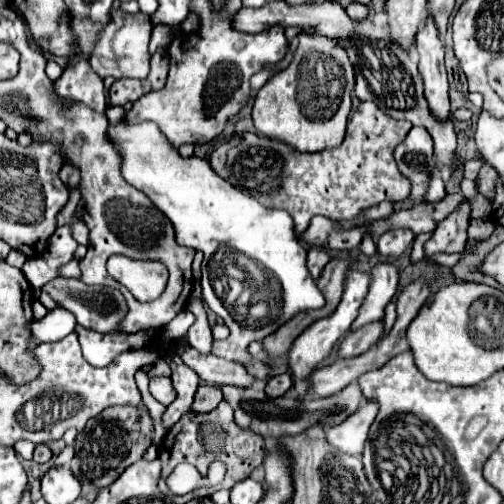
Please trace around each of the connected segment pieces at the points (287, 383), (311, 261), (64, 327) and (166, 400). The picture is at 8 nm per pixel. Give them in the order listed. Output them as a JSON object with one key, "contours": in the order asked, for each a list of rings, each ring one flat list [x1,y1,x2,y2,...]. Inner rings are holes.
{"contours":[[[282,373,282,375,274,375,268,383,266,383,266,393,270,397,280,397,284,395,290,387,292,387,292,377,288,373]],[[312,247,308,251,308,269,310,269,310,273,312,273,314,279,320,279,322,271,330,263,330,259,332,257,324,249,320,249,320,247]],[[52,309,46,313,44,319,30,323,30,329,34,331,34,339,38,341,60,341,66,335,70,335,76,327,76,319,66,309]],[[152,377,150,379,150,393,162,405,170,405,176,399,176,391,172,387,172,379,168,379,168,377]]]}

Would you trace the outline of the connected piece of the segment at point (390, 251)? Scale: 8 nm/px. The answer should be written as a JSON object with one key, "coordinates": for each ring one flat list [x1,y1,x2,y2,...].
{"coordinates":[[394,229,380,235,376,247,384,259,398,259,414,241,414,233,410,229]]}

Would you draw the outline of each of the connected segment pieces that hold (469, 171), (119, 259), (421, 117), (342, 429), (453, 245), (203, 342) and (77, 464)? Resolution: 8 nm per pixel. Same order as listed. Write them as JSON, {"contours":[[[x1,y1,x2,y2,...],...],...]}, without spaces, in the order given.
{"contours":[[[476,157,476,159,466,161,466,163,464,163,464,175,462,175,462,177,476,181,478,171,480,171,484,165,486,165,486,159,482,159,482,157]],[[112,255,106,267,108,275,122,283,140,303,158,299,168,283,168,271,162,263,134,261,124,255]],[[278,1,278,3,268,3,266,7,260,7,260,9,244,7,230,17,230,25,236,31,248,33,248,35,256,35,274,25,316,27,324,37,334,39,340,47,346,49,350,63,354,67,354,73,356,73,356,97,360,101,376,103,382,111,386,111,394,119,406,119,412,125,426,127,436,141,436,157,440,161,448,163,452,169,456,167,456,163,454,163,456,133,454,133,452,117,448,117,444,121,434,117,434,113,430,111,428,101,424,97,424,85,422,85,422,77,418,73,416,61,402,45,398,45,390,37,390,27,376,25,370,19,354,21,346,15,344,7,336,1,322,1,322,3,312,3,312,5,308,5,308,3,288,5,286,1]],[[364,403,354,415,350,415,350,419,346,419,346,423,326,431,326,441,340,453,360,457,376,413,378,407,374,407,374,403]],[[466,201,452,215,448,215,444,221,440,221,432,239,426,241,426,245,424,245,426,255,434,255,438,251,444,251,444,253,462,251,466,247,466,239,468,239,468,235,466,235,468,221,470,221,470,205]],[[190,299,188,301,188,311,196,315,196,323,188,329,188,343,198,351,198,353,212,353,212,331,206,321,206,309,200,299]],[[114,405,104,409,98,417,90,419,82,433,76,437,76,455,72,459,72,471,82,485,94,485,96,489,114,483,126,467,144,459,144,453,152,445,152,419,144,405]]]}

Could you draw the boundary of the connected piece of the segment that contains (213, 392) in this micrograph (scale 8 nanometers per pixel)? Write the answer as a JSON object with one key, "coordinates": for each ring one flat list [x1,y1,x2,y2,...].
{"coordinates":[[202,383,196,391,196,399,194,399,194,411,198,413,210,413,218,407,218,403,222,401,222,391,216,385,206,385]]}

